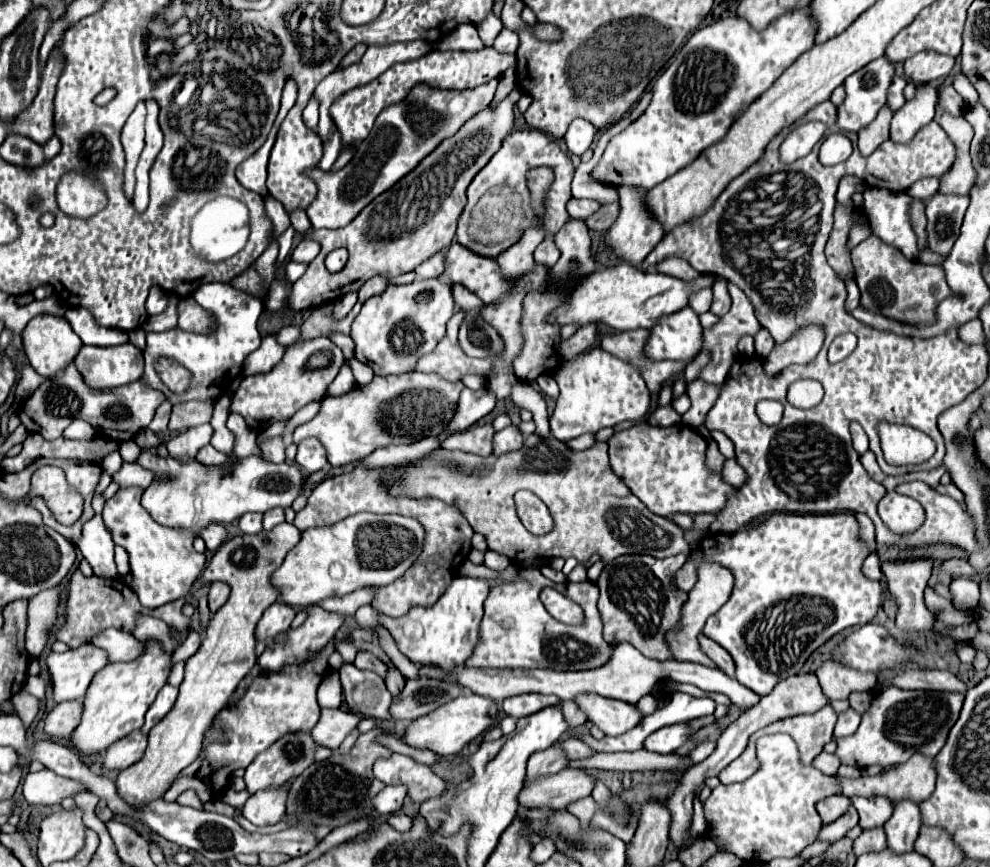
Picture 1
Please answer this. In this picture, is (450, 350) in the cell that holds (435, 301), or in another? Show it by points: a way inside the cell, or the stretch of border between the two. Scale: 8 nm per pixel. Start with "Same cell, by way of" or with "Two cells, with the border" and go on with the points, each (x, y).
Two cells, with the border (414, 372), (417, 361), (421, 357), (432, 353), (439, 344), (439, 341), (445, 338), (447, 323), (456, 313), (456, 310)

